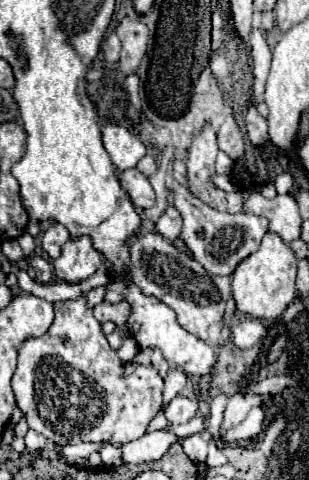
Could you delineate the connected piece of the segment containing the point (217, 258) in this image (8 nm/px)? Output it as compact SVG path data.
M178 186L176 190L172 190L172 200L184 218L180 238L194 254L194 260L198 260L212 274L232 274L238 262L242 262L246 256L258 250L262 236L268 232L266 218L248 212L238 214L218 212L208 204L204 204L200 198L196 198L196 194L192 194L186 186Z

